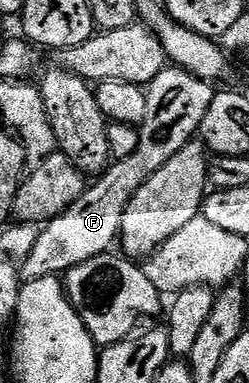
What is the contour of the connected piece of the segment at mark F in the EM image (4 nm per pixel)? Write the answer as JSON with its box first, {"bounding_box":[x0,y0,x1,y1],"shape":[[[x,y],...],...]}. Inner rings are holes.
{"bounding_box":[20,67,215,282],"shape":[[[167,67],[152,79],[146,89],[148,107],[144,114],[144,123],[137,126],[140,143],[136,146],[136,155],[128,155],[128,159],[114,161],[105,173],[101,174],[85,191],[56,219],[45,222],[44,228],[36,239],[36,247],[28,251],[28,259],[20,263],[20,277],[23,282],[39,281],[45,277],[64,275],[72,267],[80,267],[80,263],[88,263],[88,259],[96,259],[96,255],[111,252],[110,245],[119,240],[122,232],[122,220],[128,203],[140,191],[140,187],[180,147],[195,140],[199,136],[204,115],[208,115],[208,107],[212,107],[215,86],[208,81],[201,81],[196,75],[177,67]]]}

